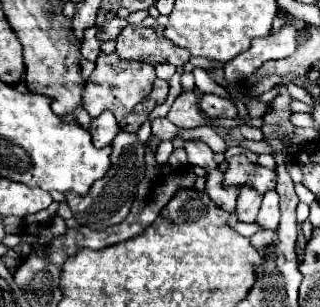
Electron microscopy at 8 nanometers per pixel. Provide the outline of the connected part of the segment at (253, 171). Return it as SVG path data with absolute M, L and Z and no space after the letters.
M235 155L235 157L227 159L227 163L229 163L229 167L223 173L223 181L227 181L227 185L233 185L233 187L251 185L261 195L275 189L275 185L277 185L275 171L265 169L261 165L253 165L243 155Z

